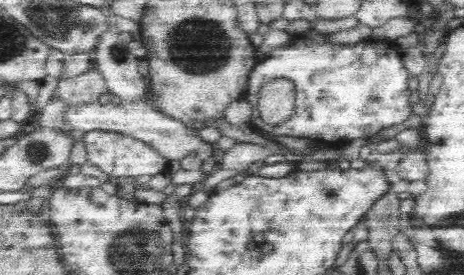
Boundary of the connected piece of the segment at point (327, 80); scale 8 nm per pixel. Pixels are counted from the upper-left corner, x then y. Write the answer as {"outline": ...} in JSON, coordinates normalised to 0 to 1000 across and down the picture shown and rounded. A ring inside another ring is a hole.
{"outline":[[[698,127],[638,131],[616,175],[580,185],[573,218],[554,233],[539,273],[530,364],[539,371],[543,400],[541,451],[563,480],[595,502],[625,495],[634,502],[666,502],[698,513],[763,513],[763,505],[795,505],[825,469],[869,451],[884,433],[879,287],[884,269],[869,229],[869,178],[845,145],[793,149],[763,167],[707,164]],[[619,287],[636,316],[636,389],[629,425],[606,455],[575,455],[563,433],[556,375],[569,316],[582,295]]]}

